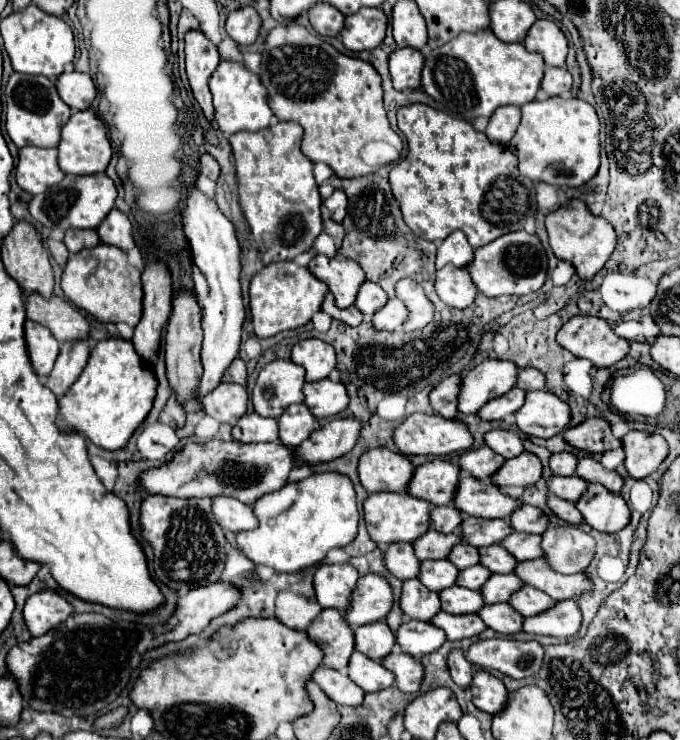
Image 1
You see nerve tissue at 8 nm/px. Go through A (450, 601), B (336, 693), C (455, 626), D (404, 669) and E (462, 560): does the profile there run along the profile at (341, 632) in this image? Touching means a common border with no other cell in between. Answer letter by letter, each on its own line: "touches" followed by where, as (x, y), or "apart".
A: apart
B: touches (333, 668)
C: apart
D: apart
E: apart

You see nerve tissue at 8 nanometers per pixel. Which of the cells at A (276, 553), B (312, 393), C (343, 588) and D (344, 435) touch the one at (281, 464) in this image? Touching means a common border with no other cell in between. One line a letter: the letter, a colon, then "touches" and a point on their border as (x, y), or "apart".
A: touches (268, 493)
B: apart
C: apart
D: touches (293, 455)

